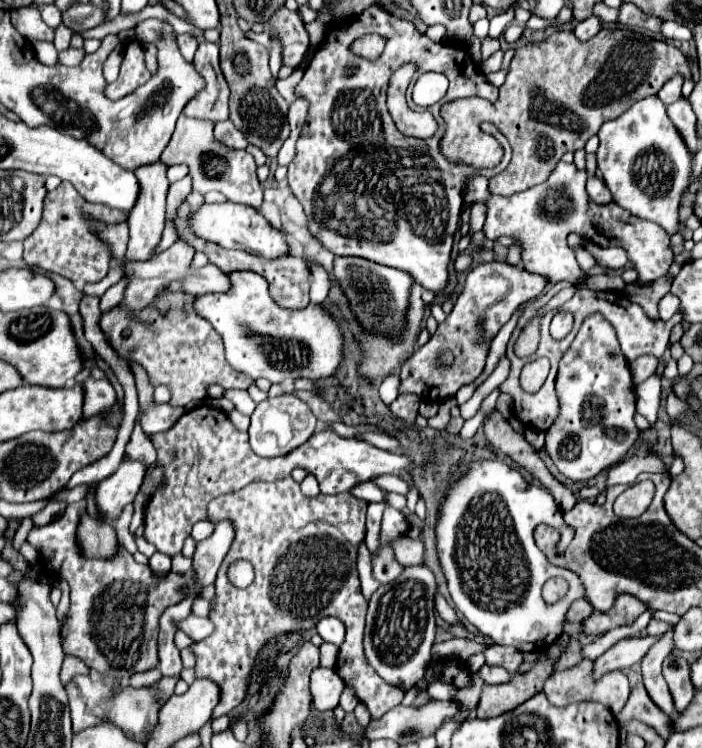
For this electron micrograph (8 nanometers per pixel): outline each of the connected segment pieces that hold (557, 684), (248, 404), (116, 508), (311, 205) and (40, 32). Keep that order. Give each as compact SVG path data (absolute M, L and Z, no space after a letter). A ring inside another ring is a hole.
M582 660L578 662L576 666L572 666L570 670L564 670L564 672L554 672L546 684L544 684L544 694L548 698L548 702L552 702L552 706L558 706L558 708L564 708L568 704L574 704L574 702L584 702L584 700L592 700L592 702L600 702L604 704L606 708L610 708L612 714L618 714L628 696L630 696L630 686L628 686L628 678L622 674L622 672L610 672L606 676L602 676L600 680L592 680L590 676L592 672L592 660Z
M225 390L224 397L231 400L232 404L242 412L242 414L246 414L246 416L250 416L252 412L254 412L254 406L256 406L256 402L254 402L248 392L246 390Z
M128 456L122 458L118 470L104 478L96 488L96 506L104 518L118 518L122 508L128 502L134 502L144 476L146 464L130 460Z
M382 4L370 6L354 20L330 28L314 52L302 84L296 86L296 92L310 102L306 120L316 122L310 126L310 136L306 138L304 132L296 142L296 156L288 166L288 186L304 206L312 236L330 252L336 256L360 256L404 270L426 290L444 292L450 282L448 264L464 204L464 188L474 176L492 178L500 174L510 162L510 144L494 124L484 122L481 130L492 134L504 146L504 158L492 170L470 170L448 164L440 156L438 142L442 126L438 134L426 140L402 134L388 114L386 92L392 74L404 64L416 64L418 74L430 70L446 74L450 88L444 102L462 96L482 96L490 102L498 98L498 88L472 62L464 44L432 42L426 34L418 32L412 20L390 14ZM364 34L388 38L380 58L366 60L350 52L350 44ZM342 54L348 54L350 62L358 64L360 70L356 76L344 78ZM328 120L340 122L330 124ZM368 126L382 128L384 144L378 146L376 138L370 138ZM384 156L388 156L388 162Z
M20 8L12 12L14 28L28 40L54 40L54 30L48 28L36 8Z

